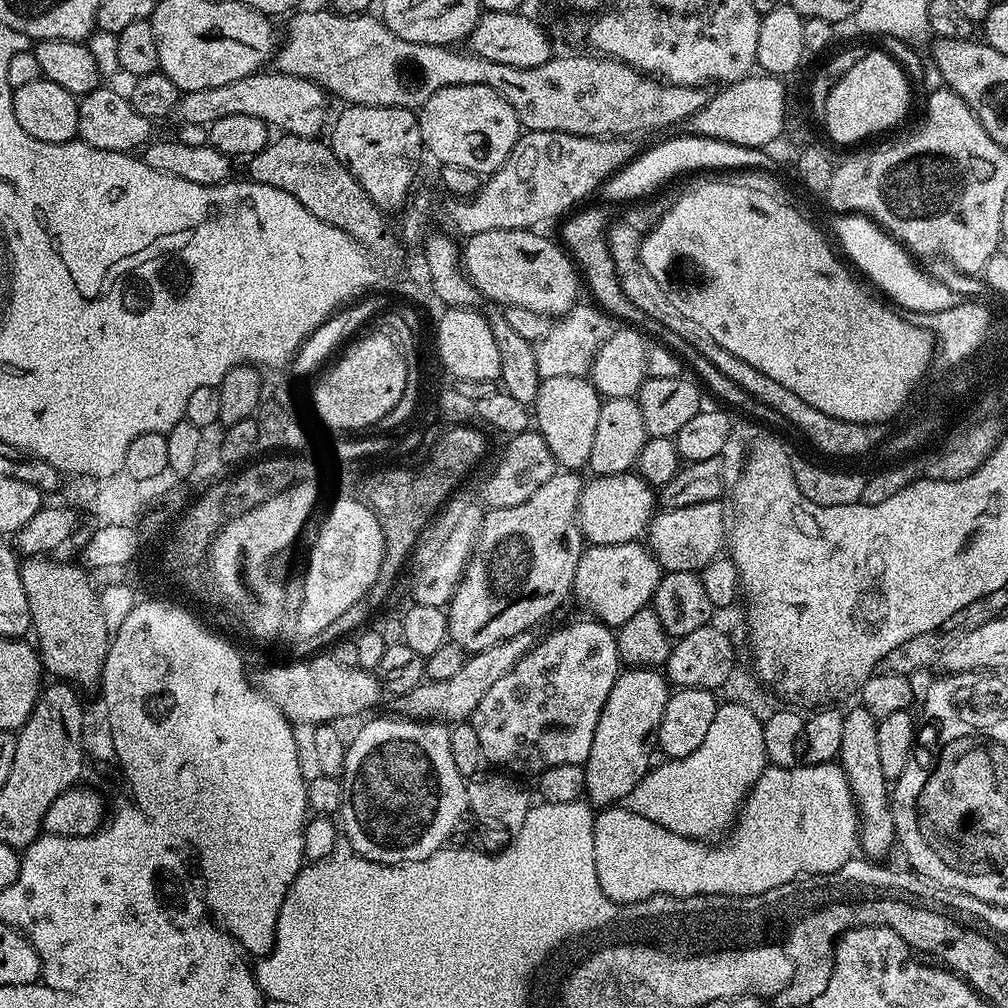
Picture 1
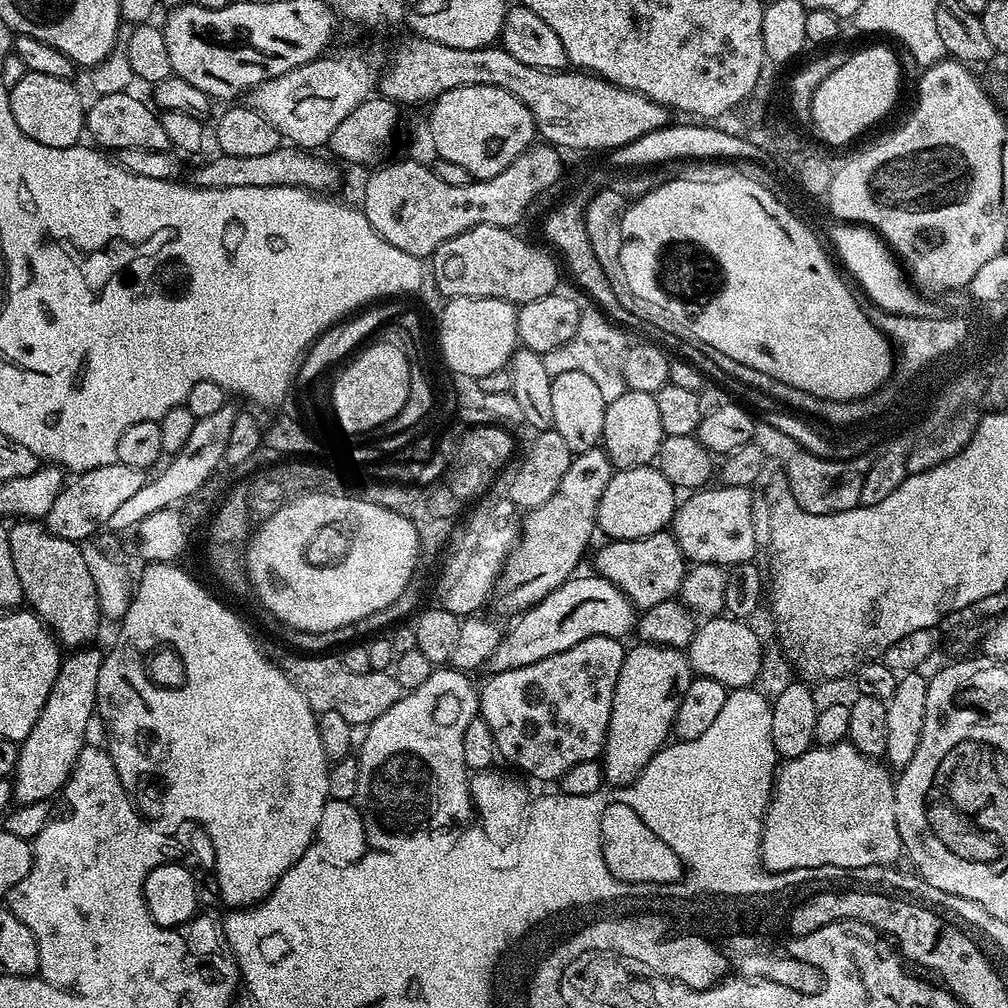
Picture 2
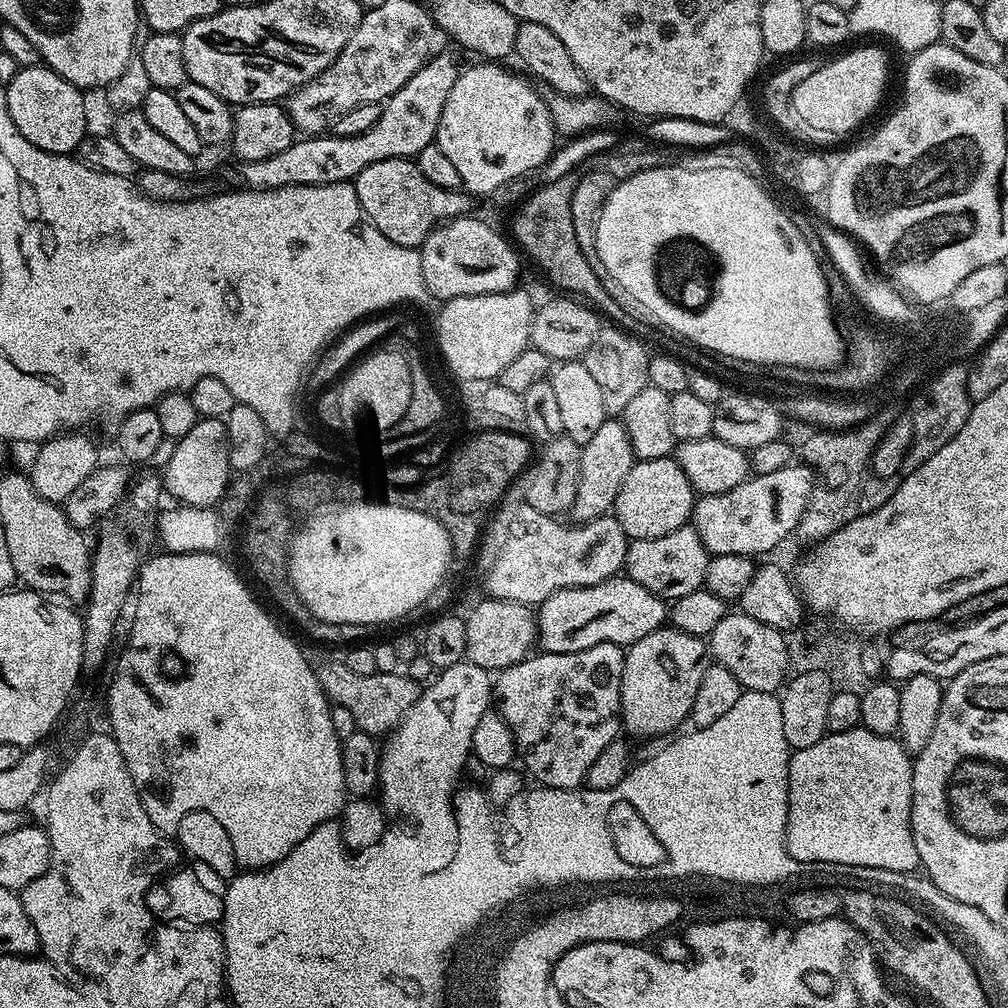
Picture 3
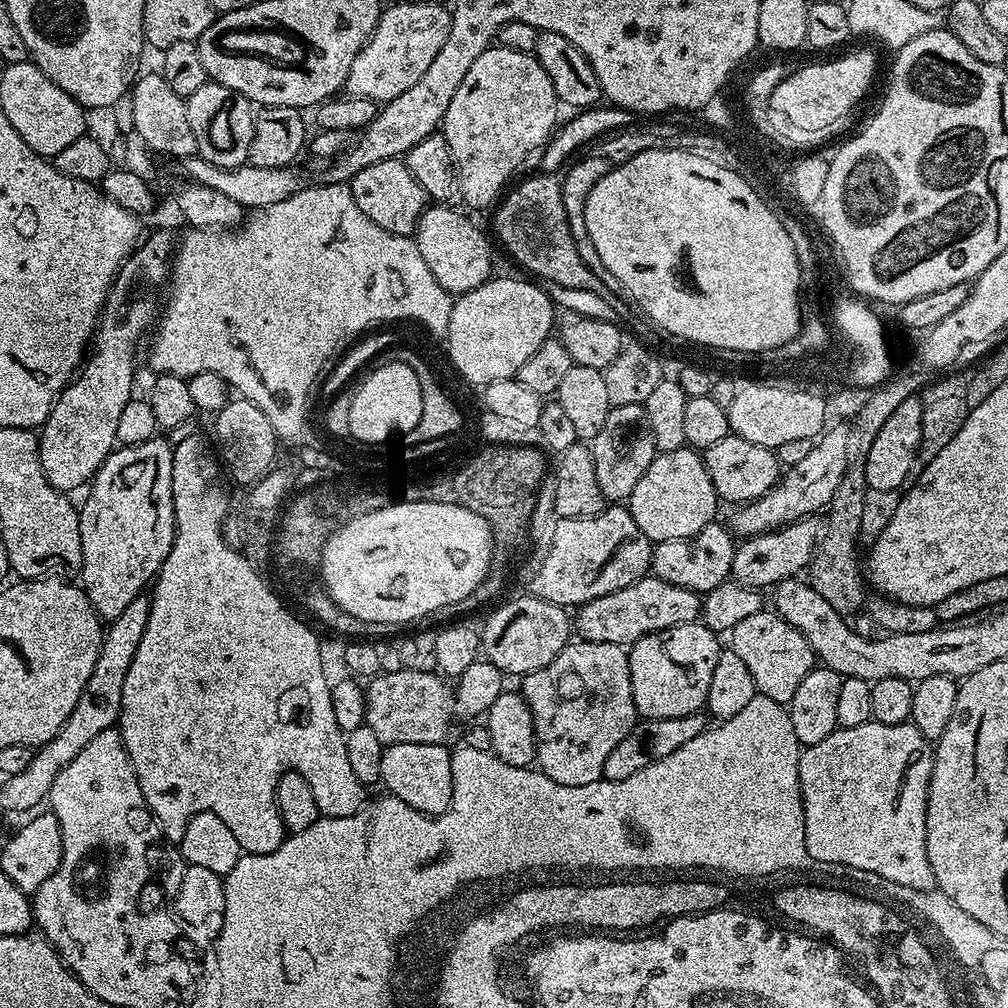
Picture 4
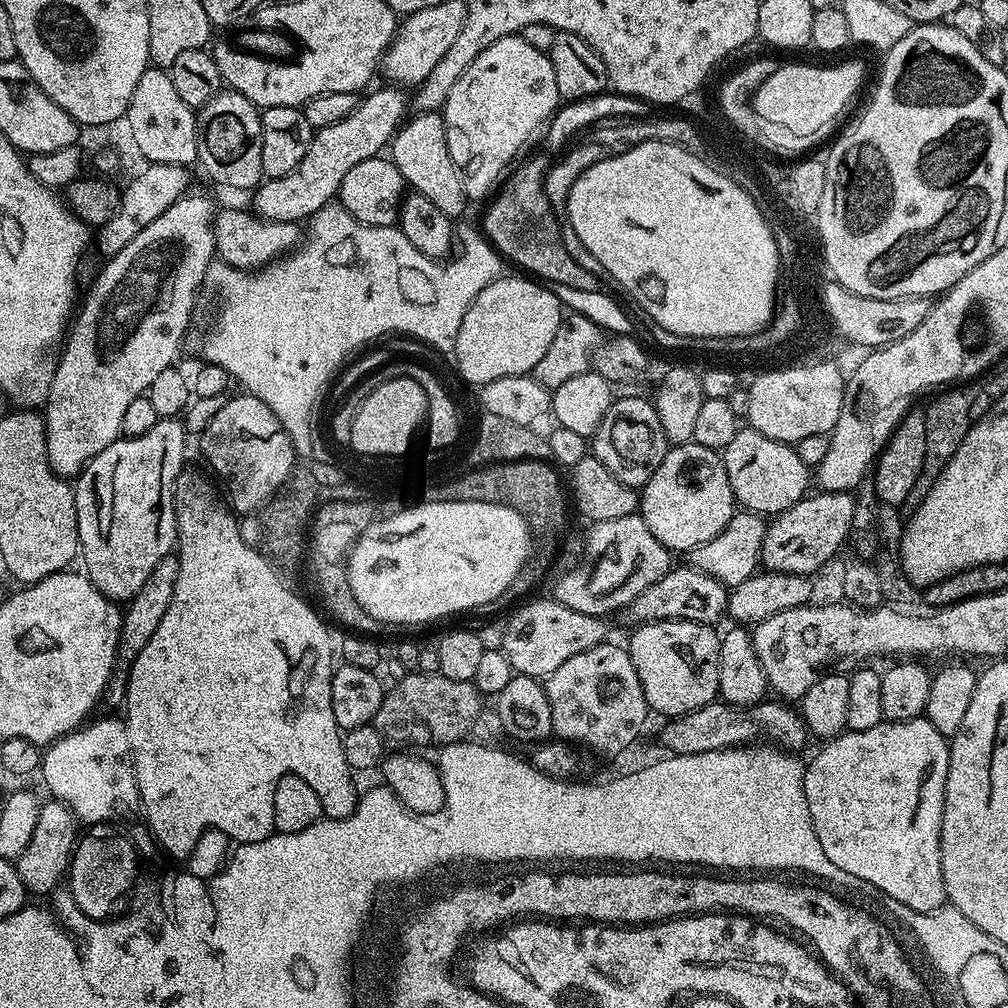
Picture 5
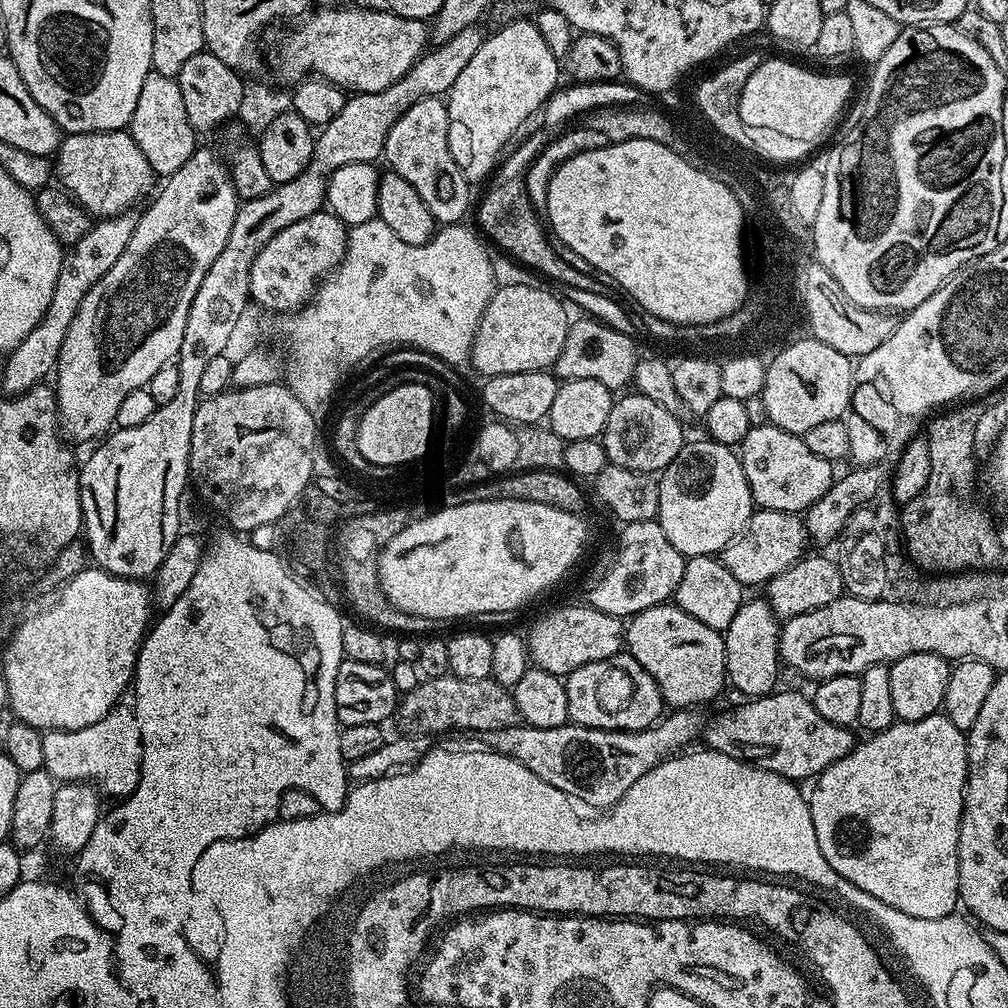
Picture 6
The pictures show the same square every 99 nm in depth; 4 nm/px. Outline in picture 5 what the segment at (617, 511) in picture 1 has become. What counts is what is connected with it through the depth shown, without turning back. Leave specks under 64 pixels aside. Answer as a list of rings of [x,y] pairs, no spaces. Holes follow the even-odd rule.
[[[695,442],[677,444],[669,447],[666,458],[662,458],[662,466],[650,474],[650,478],[639,489],[640,506],[638,514],[650,526],[650,534],[662,542],[673,553],[687,554],[693,548],[710,542],[710,538],[718,538],[722,530],[730,523],[738,505],[730,490],[730,478],[726,478],[724,457],[717,449],[707,448]]]

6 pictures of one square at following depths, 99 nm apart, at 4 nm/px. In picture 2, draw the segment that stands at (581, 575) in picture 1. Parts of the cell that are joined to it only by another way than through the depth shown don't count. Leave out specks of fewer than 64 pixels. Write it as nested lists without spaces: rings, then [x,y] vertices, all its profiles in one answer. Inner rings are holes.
[[[671,531],[655,532],[641,540],[608,540],[596,552],[596,568],[627,598],[632,607],[643,610],[658,602],[673,599],[679,593],[686,571],[686,561]]]

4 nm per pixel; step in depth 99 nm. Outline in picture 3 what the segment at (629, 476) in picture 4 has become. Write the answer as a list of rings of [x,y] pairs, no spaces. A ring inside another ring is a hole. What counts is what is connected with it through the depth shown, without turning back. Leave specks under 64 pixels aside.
[[[605,419],[604,424],[598,426],[598,434],[594,434],[594,438],[590,438],[590,442],[583,445],[580,453],[580,482],[578,494],[570,509],[571,519],[583,522],[609,515],[615,509],[618,490],[622,482],[626,482],[626,474],[630,474],[636,461],[623,419]]]

